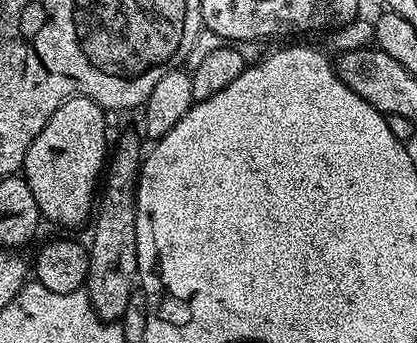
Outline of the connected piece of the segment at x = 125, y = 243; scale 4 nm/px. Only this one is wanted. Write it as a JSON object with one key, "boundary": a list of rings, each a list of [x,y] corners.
{"boundary":[[[130,130],[126,135],[123,136],[122,139],[118,142],[118,147],[113,147],[112,157],[108,162],[108,171],[105,173],[104,180],[104,189],[100,194],[100,201],[96,206],[96,217],[93,219],[94,222],[94,235],[91,236],[90,242],[88,241],[88,249],[90,252],[90,267],[88,268],[88,276],[86,277],[85,291],[90,295],[90,299],[92,300],[92,308],[96,313],[98,313],[99,318],[102,319],[103,322],[118,322],[124,316],[124,312],[128,308],[128,304],[132,300],[132,292],[139,285],[138,280],[138,253],[136,252],[136,208],[138,207],[138,173],[142,171],[142,159],[144,157],[144,146],[142,150],[142,142],[144,143],[144,138],[141,133],[138,134],[134,130]]]}

